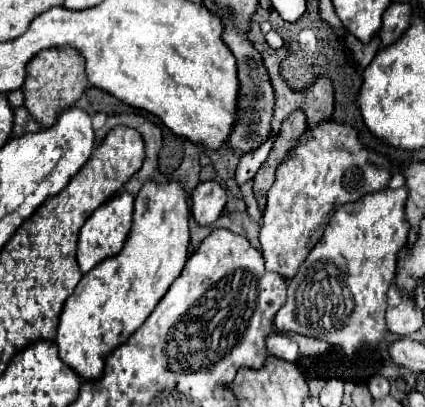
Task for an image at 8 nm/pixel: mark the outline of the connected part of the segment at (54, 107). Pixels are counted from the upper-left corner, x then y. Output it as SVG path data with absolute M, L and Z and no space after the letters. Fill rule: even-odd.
M64 45L64 47L52 47L40 51L28 65L28 75L22 85L24 91L24 107L30 111L30 115L42 125L52 127L62 111L72 107L82 93L88 89L88 79L84 71L84 57L76 47Z

